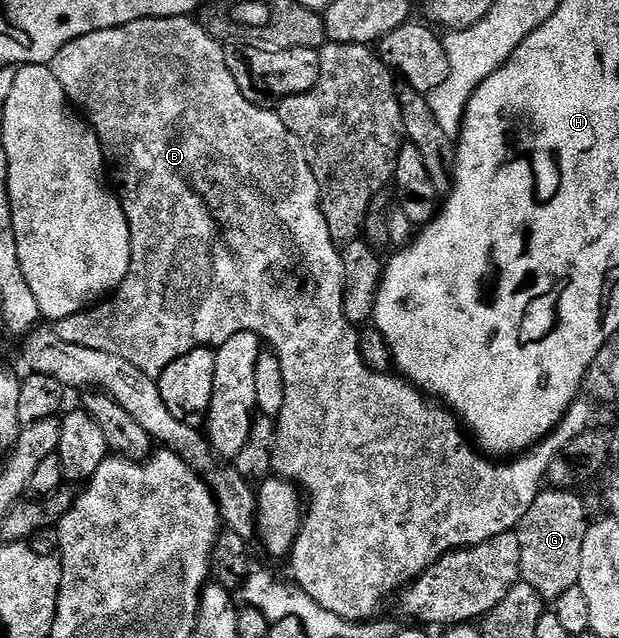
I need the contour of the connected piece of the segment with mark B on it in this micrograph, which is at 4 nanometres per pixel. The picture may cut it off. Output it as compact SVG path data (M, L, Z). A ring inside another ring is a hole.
M190 16L132 20L132 24L92 32L64 44L64 48L56 52L48 65L56 80L60 80L60 88L64 88L67 98L80 111L81 117L90 123L100 140L102 155L106 158L130 229L128 276L124 276L118 289L105 300L99 301L81 314L73 314L57 322L56 329L60 340L68 340L68 344L80 344L80 348L96 348L96 352L120 356L120 360L136 364L140 372L153 379L157 379L162 370L168 368L168 364L176 362L180 356L199 348L210 348L206 346L223 346L229 338L245 330L261 338L263 343L277 354L286 396L284 408L276 417L278 443L271 456L271 464L277 477L295 483L308 499L302 531L288 555L297 589L303 590L316 604L320 604L321 608L334 612L336 616L352 622L365 622L379 613L377 610L389 594L397 595L432 564L442 562L447 554L479 546L496 536L511 533L520 525L524 520L524 512L532 508L536 496L544 489L548 464L552 464L564 444L591 429L593 422L590 421L594 418L595 407L589 401L574 401L558 427L538 445L530 447L521 456L514 456L509 460L495 460L471 441L458 415L449 406L437 400L428 400L427 395L401 376L395 376L393 373L377 374L369 370L358 347L359 331L351 326L344 316L342 251L339 243L335 242L330 234L330 223L327 222L320 205L318 181L308 164L308 156L300 140L296 140L296 136L292 136L292 132L284 128L277 112L252 104L246 99L244 92L240 92L240 84L236 84L236 80L232 80L232 72L228 72L223 43L217 42L202 27L201 21Z

